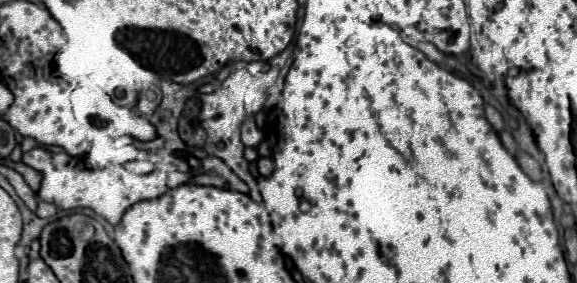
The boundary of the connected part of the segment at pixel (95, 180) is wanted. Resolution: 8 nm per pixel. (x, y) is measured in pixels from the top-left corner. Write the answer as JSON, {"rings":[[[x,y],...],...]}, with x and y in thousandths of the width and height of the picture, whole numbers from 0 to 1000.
{"rings":[[[64,516],[40,544],[40,572],[54,594],[61,594],[71,615],[71,664],[64,678],[68,707],[95,714],[102,742],[123,742],[123,735],[158,735],[165,756],[182,770],[192,792],[206,792],[210,763],[224,728],[244,707],[262,707],[279,693],[286,657],[286,615],[279,601],[265,601],[258,615],[231,615],[217,587],[189,587],[179,601],[154,601],[144,565],[137,580],[99,601],[92,587],[92,544],[78,530],[75,516]]]}

